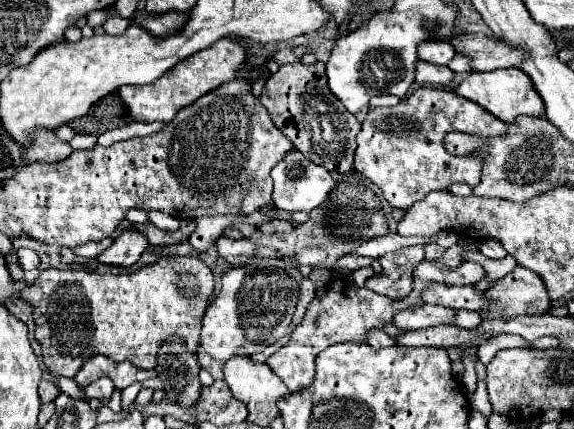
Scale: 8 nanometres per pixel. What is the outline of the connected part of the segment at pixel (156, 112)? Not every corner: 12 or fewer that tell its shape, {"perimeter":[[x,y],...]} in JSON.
{"perimeter":[[231,38],[153,84],[121,86],[133,120],[171,122],[247,56]]}

